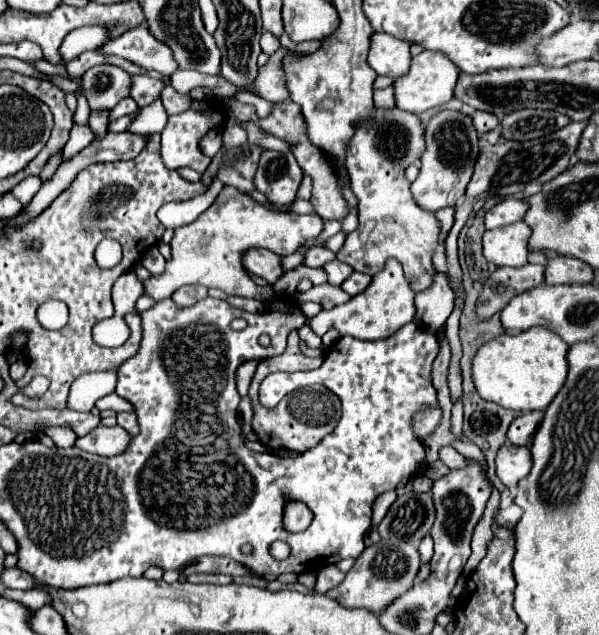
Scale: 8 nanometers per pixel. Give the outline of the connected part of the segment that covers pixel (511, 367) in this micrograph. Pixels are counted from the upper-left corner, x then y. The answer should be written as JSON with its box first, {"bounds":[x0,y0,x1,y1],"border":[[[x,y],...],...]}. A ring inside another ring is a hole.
{"bounds":[472,327,568,411],"border":[[[532,327],[518,335],[500,335],[484,343],[472,361],[472,381],[478,395],[512,411],[544,411],[564,385],[568,345],[546,327]]]}

